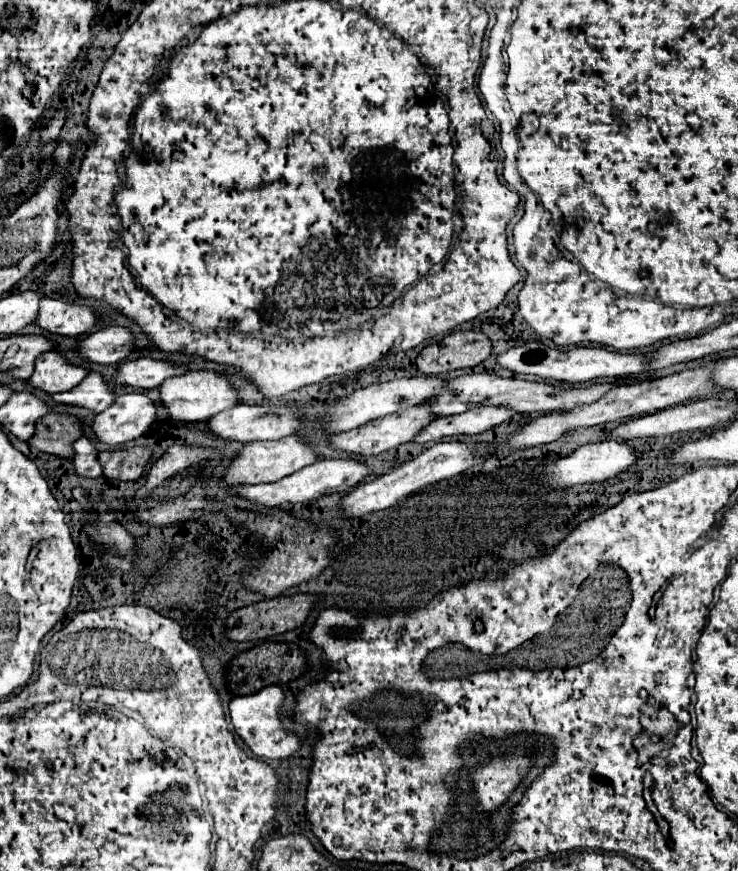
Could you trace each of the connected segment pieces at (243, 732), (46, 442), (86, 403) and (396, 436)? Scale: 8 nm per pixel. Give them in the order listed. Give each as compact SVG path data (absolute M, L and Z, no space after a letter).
M270 685L254 695L234 697L228 705L234 731L242 737L242 741L250 747L250 751L260 759L288 759L300 745L300 737L296 733L286 731L282 727L282 721L278 719L282 699L284 699L282 689L278 685Z
M46 413L44 417L38 419L36 431L28 441L28 445L40 449L42 453L68 459L72 455L72 443L80 439L80 435L82 435L82 429L78 419L70 415Z
M88 373L80 385L76 385L70 391L56 393L54 403L60 405L74 405L74 407L86 407L92 413L100 413L108 409L114 401L114 391L104 383L104 379L98 373Z
M418 405L414 409L404 409L402 413L394 413L394 415L386 415L386 417L380 417L380 419L374 419L374 421L368 421L366 425L362 427L356 427L352 431L344 431L344 433L338 433L338 435L332 435L330 437L330 443L334 449L338 451L344 451L348 455L380 455L388 449L394 449L402 443L408 443L412 441L418 431L422 427L426 427L430 421L434 421L436 417L428 411L426 405Z

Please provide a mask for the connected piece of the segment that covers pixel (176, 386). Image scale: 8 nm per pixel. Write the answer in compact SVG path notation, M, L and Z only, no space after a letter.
M190 371L182 377L170 377L158 387L158 391L160 391L160 403L168 409L168 417L172 421L184 421L184 423L208 421L216 413L236 405L236 389L224 375L214 371Z

